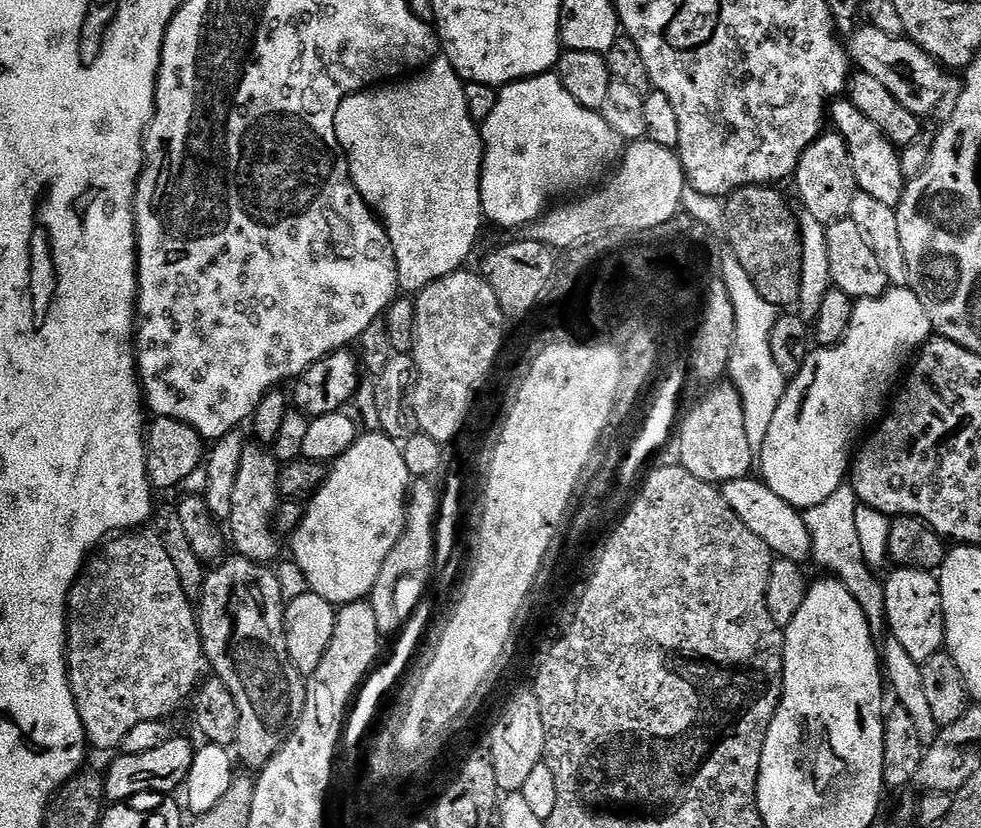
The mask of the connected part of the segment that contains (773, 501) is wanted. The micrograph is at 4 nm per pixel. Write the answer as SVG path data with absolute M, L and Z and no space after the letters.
M743 476L726 482L722 491L730 510L734 510L734 514L738 514L738 518L742 518L742 522L746 522L746 526L750 526L750 530L754 530L754 534L758 534L758 538L762 538L762 542L766 542L768 549L777 557L792 560L798 565L803 565L804 559L807 561L811 557L811 534L801 509L778 498L778 494L774 494L774 490L770 490L770 486L766 486L763 480Z

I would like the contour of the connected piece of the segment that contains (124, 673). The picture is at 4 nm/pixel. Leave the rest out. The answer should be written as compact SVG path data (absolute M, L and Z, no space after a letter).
M124 530L104 541L91 553L85 563L83 572L77 576L68 595L68 681L72 687L75 705L78 706L79 718L84 732L88 736L89 745L95 749L115 751L122 740L135 726L142 722L165 719L166 714L172 713L176 705L189 699L201 679L200 671L205 671L204 647L200 641L200 626L198 612L193 601L183 593L182 585L178 580L178 573L166 554L162 542L152 530Z

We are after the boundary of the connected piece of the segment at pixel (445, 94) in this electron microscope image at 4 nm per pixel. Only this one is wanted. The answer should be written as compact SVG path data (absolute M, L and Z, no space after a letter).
M437 54L435 58L415 74L401 79L399 82L384 82L379 86L369 86L363 92L354 92L336 108L336 137L340 149L348 158L348 173L352 175L354 186L360 191L360 197L376 213L383 224L390 242L394 246L394 258L398 266L398 282L405 293L415 294L430 286L436 280L446 278L451 272L459 272L465 267L468 255L480 236L480 224L485 223L482 202L480 201L480 171L484 165L484 137L477 121L470 118L470 110L466 110L465 81L454 70L447 56Z

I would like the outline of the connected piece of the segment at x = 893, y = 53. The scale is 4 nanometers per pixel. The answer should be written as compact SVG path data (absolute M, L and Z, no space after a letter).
M866 26L846 40L846 47L851 63L861 72L874 74L874 78L878 78L878 82L882 82L882 86L886 86L886 90L890 90L890 94L894 94L894 98L910 110L910 114L927 118L943 102L944 91L948 88L948 80L944 77L946 69L913 40L903 35L891 36L876 27Z

